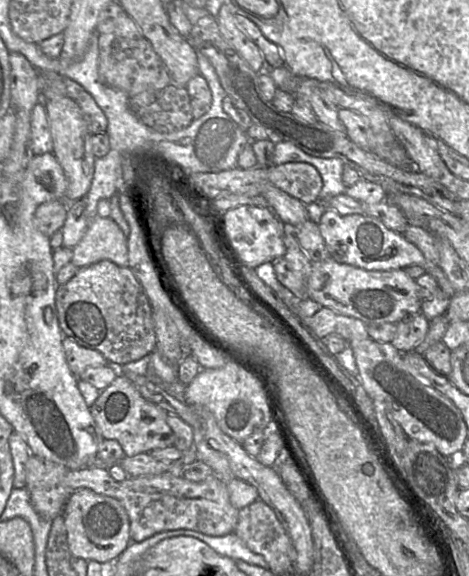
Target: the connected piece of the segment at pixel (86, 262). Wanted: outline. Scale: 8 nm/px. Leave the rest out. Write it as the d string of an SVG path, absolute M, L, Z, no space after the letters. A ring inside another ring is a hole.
M97 215L81 241L73 248L71 263L80 269L102 260L112 261L120 267L128 267L127 237L112 218Z

